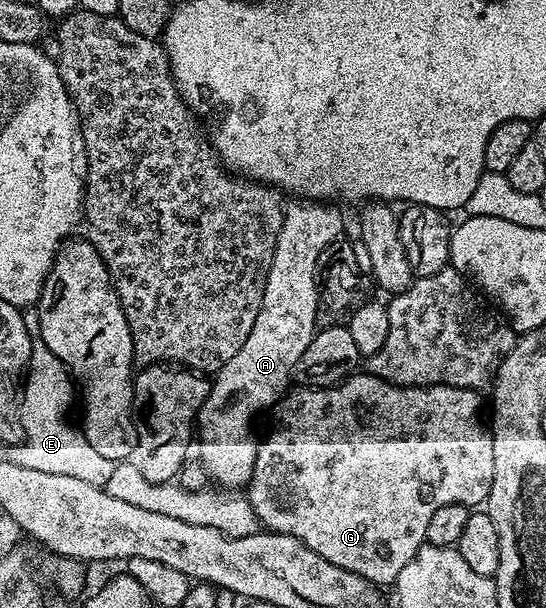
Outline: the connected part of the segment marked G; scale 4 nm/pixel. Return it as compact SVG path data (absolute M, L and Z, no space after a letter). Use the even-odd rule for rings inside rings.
M355 374L343 380L341 384L336 384L332 388L315 388L313 386L295 387L293 391L282 397L276 405L276 413L278 412L278 421L274 424L274 429L267 434L258 445L258 453L256 454L256 466L252 470L252 478L244 489L244 495L250 501L252 510L256 514L259 525L263 529L279 532L280 534L288 534L292 538L296 538L300 542L304 542L304 546L308 546L308 550L316 550L316 554L320 554L320 558L328 558L328 562L332 562L332 566L340 566L344 570L352 570L354 574L360 574L365 580L370 580L376 586L382 584L393 585L398 579L400 570L404 570L404 566L408 566L408 562L412 562L412 558L421 550L422 545L426 543L426 531L428 530L428 522L432 519L432 514L436 514L436 510L440 510L440 506L452 506L453 504L465 504L467 506L485 505L488 494L492 490L492 474L496 466L496 458L494 457L494 433L482 421L482 400L477 391L473 388L453 388L452 386L444 386L437 384L431 388L405 388L399 384L390 384L387 380L382 380L379 376L369 374Z

